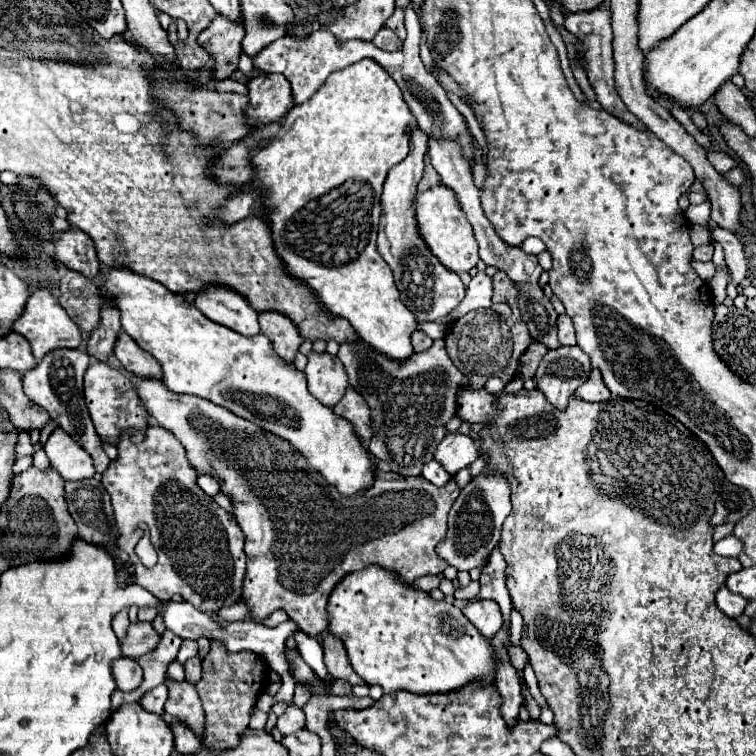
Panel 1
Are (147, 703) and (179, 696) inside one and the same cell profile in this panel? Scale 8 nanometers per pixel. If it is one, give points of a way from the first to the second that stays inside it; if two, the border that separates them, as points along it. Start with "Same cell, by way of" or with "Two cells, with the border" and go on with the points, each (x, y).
Two cells, with the border (163, 712), (164, 706), (166, 705), (166, 702), (169, 698), (169, 688), (166, 686), (165, 683)

